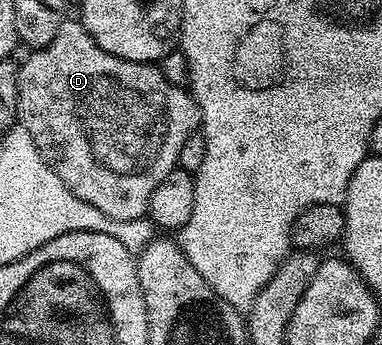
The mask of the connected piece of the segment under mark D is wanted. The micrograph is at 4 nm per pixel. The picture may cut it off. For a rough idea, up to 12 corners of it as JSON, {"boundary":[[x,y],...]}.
{"boundary":[[79,20],[19,63],[16,117],[111,220],[148,213],[200,109]]}

